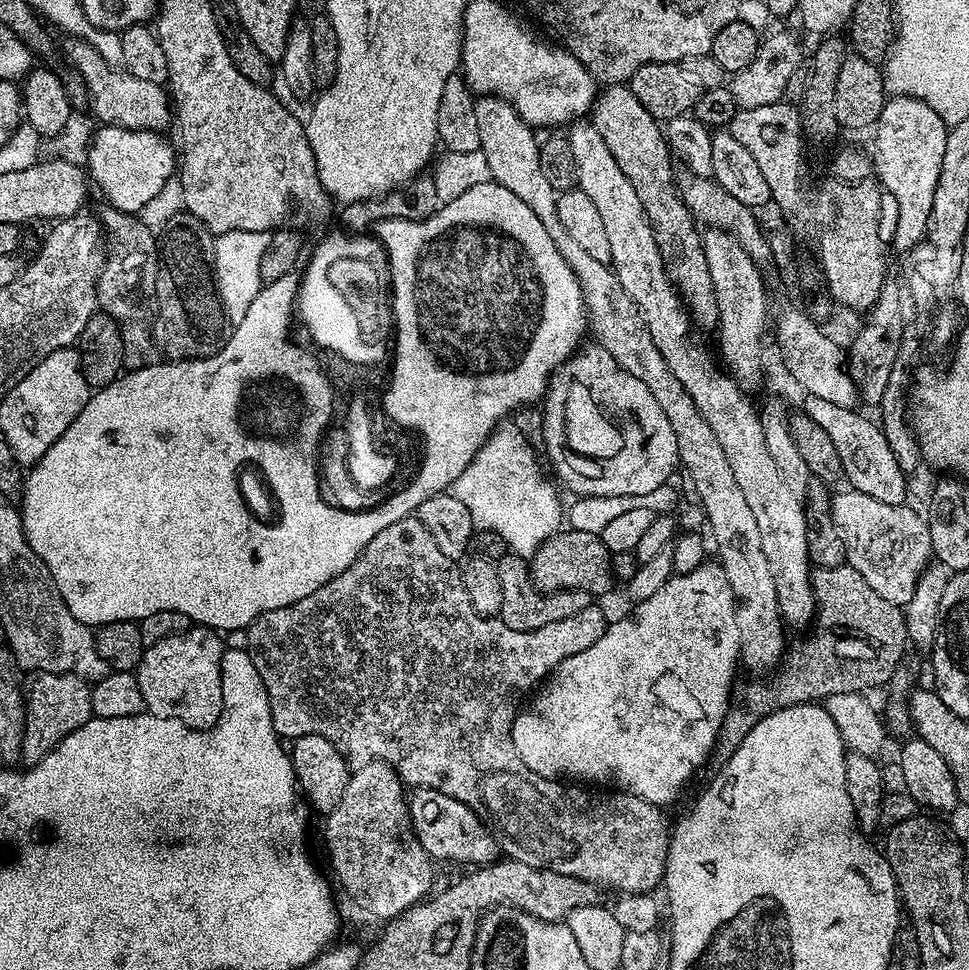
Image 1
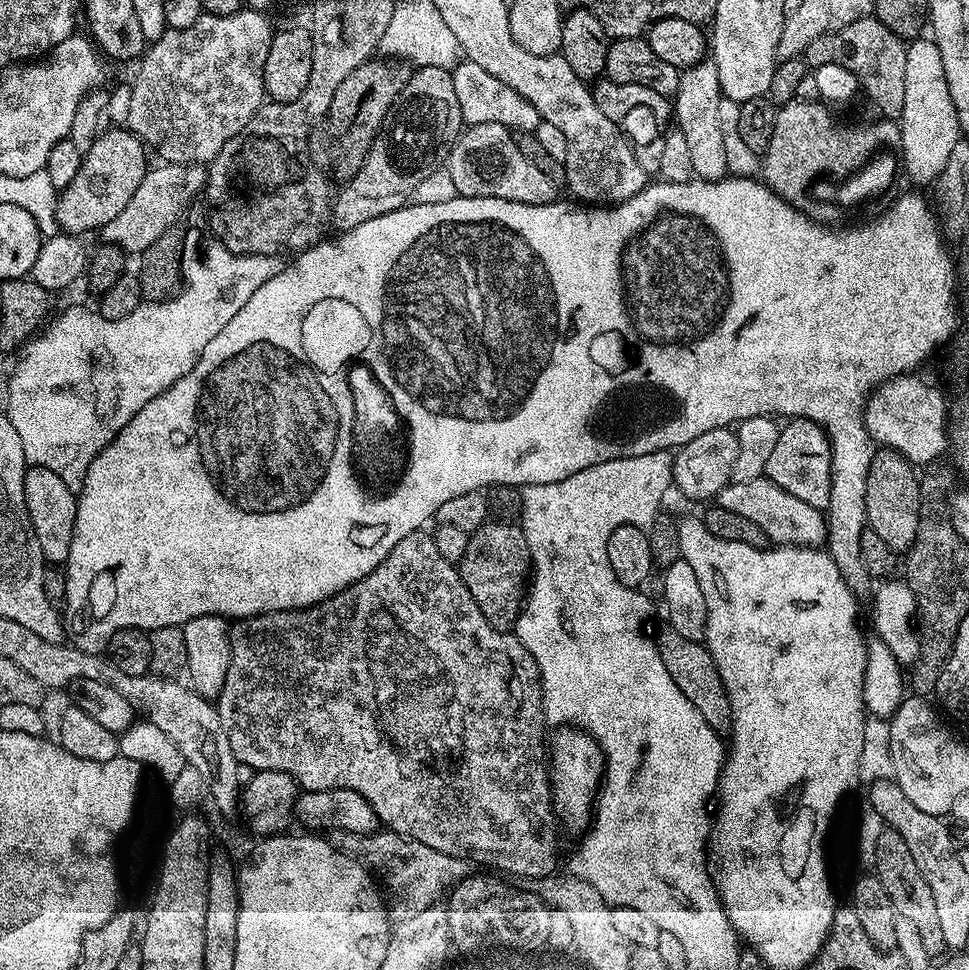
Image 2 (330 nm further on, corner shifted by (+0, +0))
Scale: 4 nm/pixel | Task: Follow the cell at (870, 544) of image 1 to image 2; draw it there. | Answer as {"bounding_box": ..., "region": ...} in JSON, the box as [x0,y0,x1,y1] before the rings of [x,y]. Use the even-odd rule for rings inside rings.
{"bounding_box":[718,478,828,546],"region":[[[767,478],[729,482],[720,492],[718,504],[719,507],[730,510],[730,514],[750,518],[750,522],[762,526],[769,541],[776,546],[820,546],[825,543],[828,535],[826,516],[821,509],[810,506],[810,502],[802,502],[802,498],[794,498],[794,494],[782,490],[782,486]]]}

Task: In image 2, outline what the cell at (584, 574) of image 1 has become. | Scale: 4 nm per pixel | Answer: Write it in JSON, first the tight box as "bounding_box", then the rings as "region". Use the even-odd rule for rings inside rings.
{"bounding_box":[655,627,732,730],"region":[[[661,627],[660,636],[655,637],[656,649],[660,652],[662,666],[666,666],[666,674],[674,678],[678,690],[690,698],[690,702],[702,718],[712,728],[724,730],[731,725],[732,707],[730,698],[726,694],[726,686],[722,682],[722,674],[718,674],[718,666],[714,666],[714,658],[709,654],[707,647],[701,641],[682,638],[674,629]]]}

